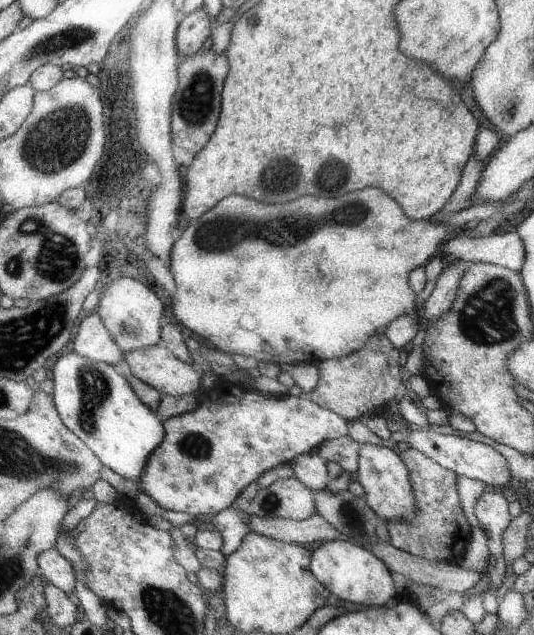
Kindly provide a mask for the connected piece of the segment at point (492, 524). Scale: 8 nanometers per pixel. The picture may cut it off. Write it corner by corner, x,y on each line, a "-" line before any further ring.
489,488
477,498
474,509
480,526
486,533
489,553
492,557
503,555
503,531
513,519
509,513
509,501
503,499
501,493
494,493

